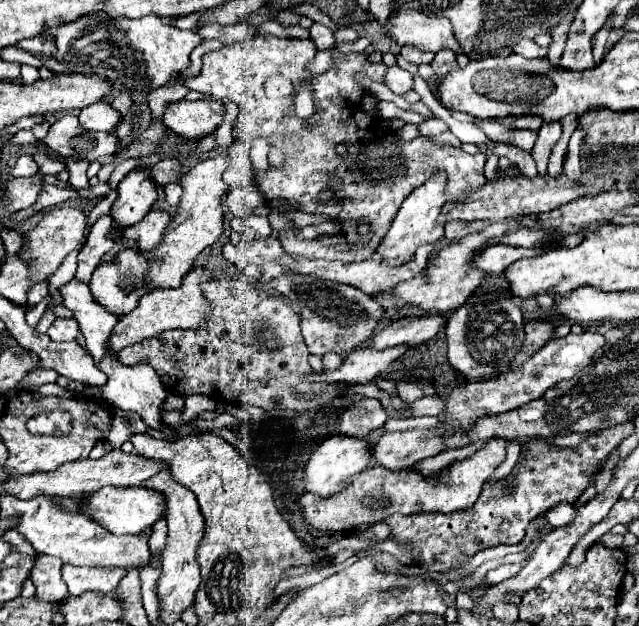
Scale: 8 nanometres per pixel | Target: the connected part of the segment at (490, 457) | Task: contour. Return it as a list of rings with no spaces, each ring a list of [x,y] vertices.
[[[492,438],[482,450],[472,454],[462,462],[454,462],[442,470],[440,482],[426,482],[428,478],[416,474],[412,468],[404,470],[380,470],[380,466],[370,466],[356,478],[352,478],[348,490],[334,494],[332,498],[312,498],[312,494],[302,494],[300,508],[306,524],[316,530],[350,530],[354,526],[370,526],[384,520],[390,514],[420,514],[420,512],[458,512],[468,510],[480,496],[482,484],[488,476],[506,460],[506,440]]]

